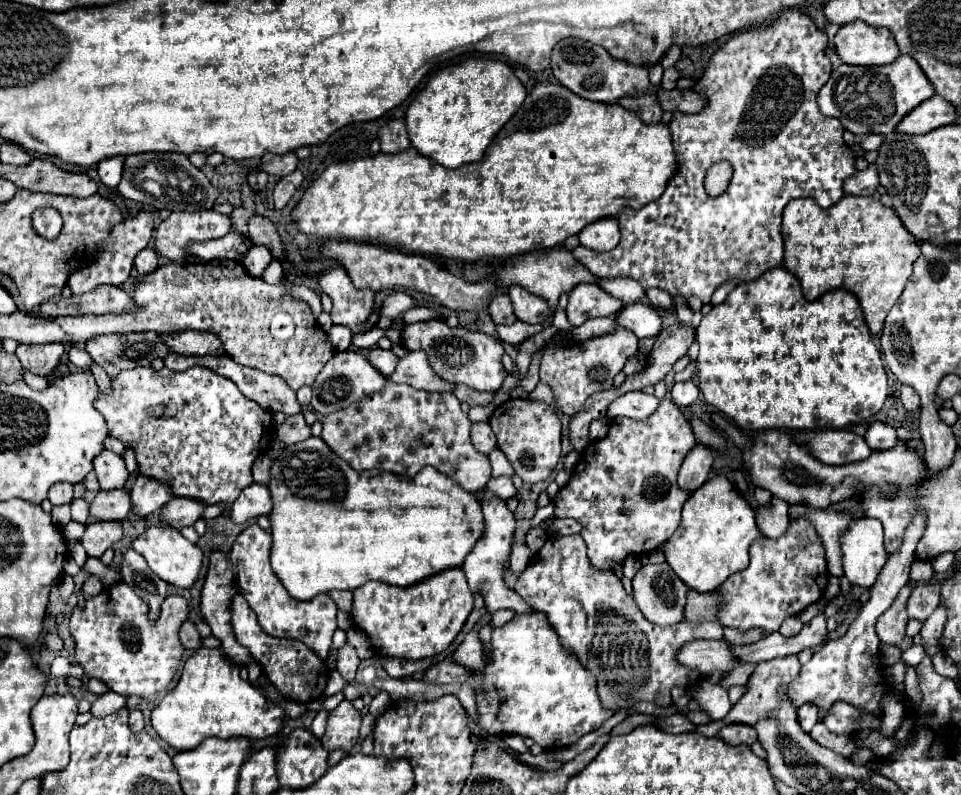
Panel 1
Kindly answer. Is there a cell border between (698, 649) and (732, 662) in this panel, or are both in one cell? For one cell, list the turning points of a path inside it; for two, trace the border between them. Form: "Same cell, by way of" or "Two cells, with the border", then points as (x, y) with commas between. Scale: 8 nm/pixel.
Same cell, by way of (715, 654)

